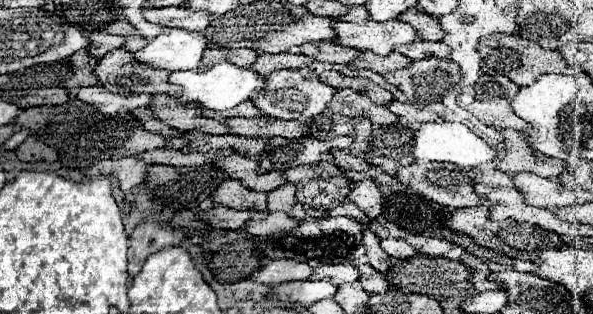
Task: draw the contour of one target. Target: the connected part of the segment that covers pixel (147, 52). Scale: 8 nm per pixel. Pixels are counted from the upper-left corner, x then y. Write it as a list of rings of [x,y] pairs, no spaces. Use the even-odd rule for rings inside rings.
[[[169,29],[133,53],[133,59],[153,69],[187,71],[199,67],[205,43],[205,37],[199,33],[189,33],[187,29]]]

